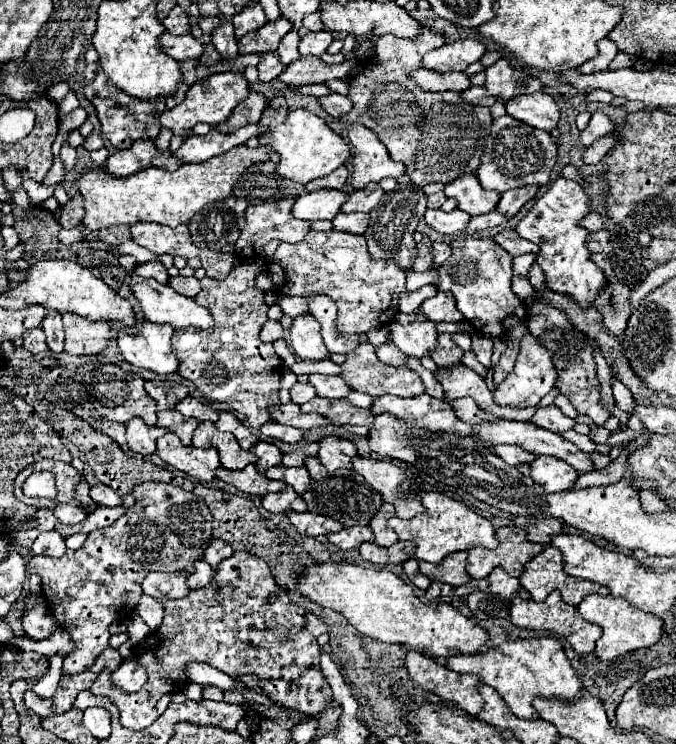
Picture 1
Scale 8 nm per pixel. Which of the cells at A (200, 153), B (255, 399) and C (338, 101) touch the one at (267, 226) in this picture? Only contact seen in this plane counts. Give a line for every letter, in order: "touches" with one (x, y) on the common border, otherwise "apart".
A: apart
B: touches (248, 259)
C: apart

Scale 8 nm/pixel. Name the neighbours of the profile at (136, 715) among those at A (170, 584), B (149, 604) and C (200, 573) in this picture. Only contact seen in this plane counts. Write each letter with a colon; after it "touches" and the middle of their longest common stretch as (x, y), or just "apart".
A: touches (175, 597)
B: touches (163, 617)
C: touches (204, 586)

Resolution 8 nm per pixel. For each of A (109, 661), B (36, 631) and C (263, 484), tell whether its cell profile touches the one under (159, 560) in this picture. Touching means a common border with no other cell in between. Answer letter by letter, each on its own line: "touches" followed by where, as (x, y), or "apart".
A: touches (96, 658)
B: touches (52, 613)
C: apart

